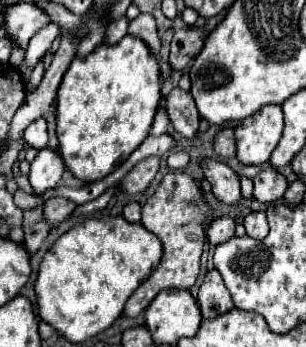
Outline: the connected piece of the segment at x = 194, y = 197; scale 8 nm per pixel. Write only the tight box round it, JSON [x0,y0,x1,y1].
[124,171,210,317]

